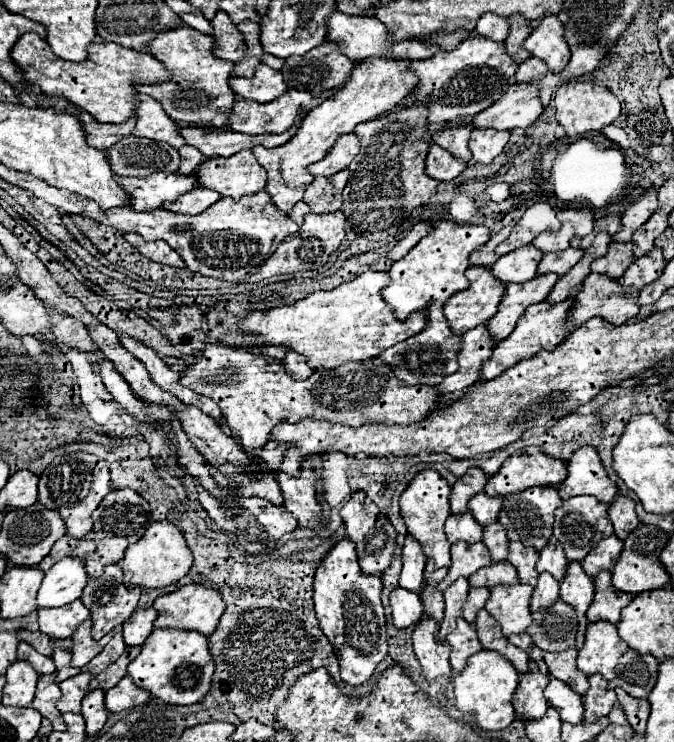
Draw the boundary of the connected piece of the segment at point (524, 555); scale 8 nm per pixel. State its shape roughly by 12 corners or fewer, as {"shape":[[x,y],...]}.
{"shape":[[509,544],[507,560],[517,568],[521,584],[537,584],[539,552]]}

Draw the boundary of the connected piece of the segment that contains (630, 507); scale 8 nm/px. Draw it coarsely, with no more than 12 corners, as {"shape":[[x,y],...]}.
{"shape":[[621,494],[609,506],[615,536],[639,526],[635,502]]}

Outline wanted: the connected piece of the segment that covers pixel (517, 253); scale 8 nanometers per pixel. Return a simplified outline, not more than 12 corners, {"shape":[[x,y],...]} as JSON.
{"shape":[[529,246],[501,256],[497,280],[527,282],[537,276],[543,254]]}

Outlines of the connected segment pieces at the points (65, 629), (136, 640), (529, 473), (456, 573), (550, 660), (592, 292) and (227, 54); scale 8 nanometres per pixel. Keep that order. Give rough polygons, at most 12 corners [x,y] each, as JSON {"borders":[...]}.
{"borders":[[[81,600],[39,610],[39,630],[71,638],[89,618]],[[155,608],[135,610],[123,624],[127,646],[141,646],[153,632]],[[537,448],[515,452],[487,480],[487,496],[559,486],[563,460]],[[483,542],[451,546],[451,568],[439,590],[493,564]],[[577,650],[545,652],[551,676],[567,682],[577,694],[589,690],[577,668]],[[591,274],[567,316],[573,332],[589,318],[623,324],[639,312],[639,290]],[[227,12],[211,24],[215,56],[231,62],[245,58],[245,40]]]}

